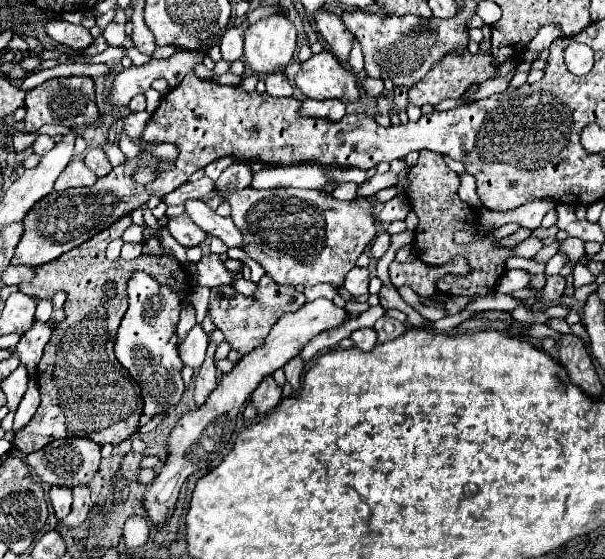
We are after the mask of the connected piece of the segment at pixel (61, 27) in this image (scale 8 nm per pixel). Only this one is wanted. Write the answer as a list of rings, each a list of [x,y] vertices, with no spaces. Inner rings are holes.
[[[65,20],[47,22],[47,34],[59,44],[69,46],[73,50],[85,50],[93,42],[93,36],[89,34],[89,30],[85,30],[83,26],[69,24]]]

